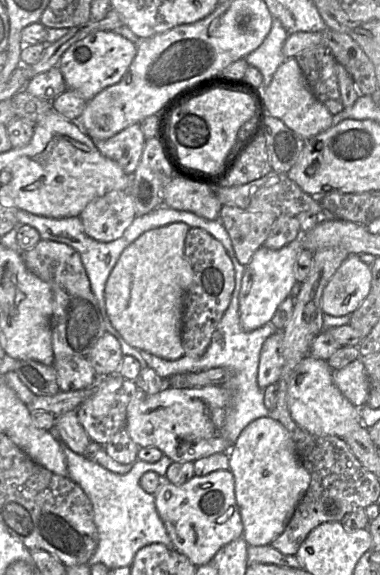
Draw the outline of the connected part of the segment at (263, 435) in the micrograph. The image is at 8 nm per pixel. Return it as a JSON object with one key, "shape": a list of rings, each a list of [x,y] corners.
{"shape":[[[269,416],[249,423],[229,450],[229,470],[234,477],[234,492],[243,524],[243,538],[249,546],[269,545],[286,528],[311,481],[308,470],[299,459],[288,430]]]}

